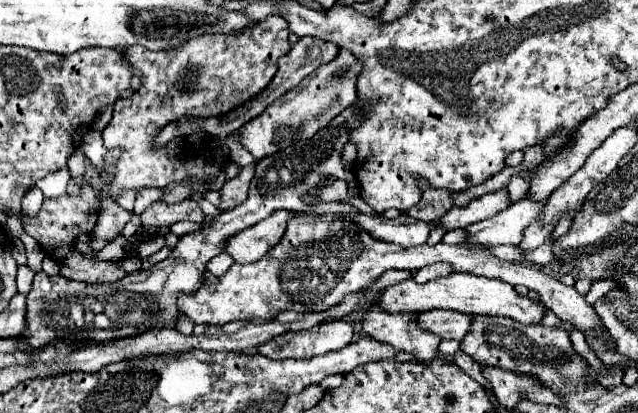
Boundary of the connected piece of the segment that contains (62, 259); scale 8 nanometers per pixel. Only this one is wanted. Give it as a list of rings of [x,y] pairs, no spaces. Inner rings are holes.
[[[78,149],[74,155],[68,159],[68,169],[70,177],[80,183],[80,195],[62,195],[56,199],[44,199],[42,209],[34,219],[24,221],[24,229],[30,237],[34,237],[44,253],[48,257],[54,257],[60,265],[60,275],[66,279],[74,281],[84,281],[84,283],[104,283],[104,281],[118,281],[122,275],[126,275],[124,269],[120,269],[120,261],[100,261],[98,253],[90,247],[90,233],[94,231],[96,217],[92,213],[92,207],[98,203],[94,187],[84,179],[86,171],[86,157]]]

